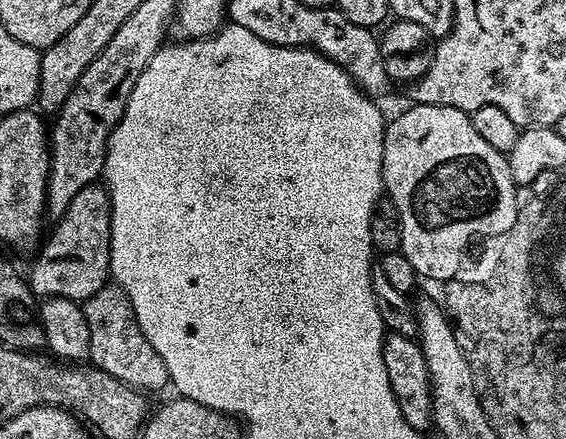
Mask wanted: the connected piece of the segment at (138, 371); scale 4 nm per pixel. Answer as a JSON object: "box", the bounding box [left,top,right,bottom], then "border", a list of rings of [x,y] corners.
{"box":[82,282,169,394],"border":[[[112,282],[105,284],[98,294],[83,301],[82,307],[86,314],[86,326],[90,326],[90,360],[95,367],[106,370],[106,374],[118,378],[118,382],[126,382],[126,386],[145,394],[169,387],[166,362],[162,362],[158,350],[150,346],[146,334],[142,334],[134,306],[119,286]]]}

